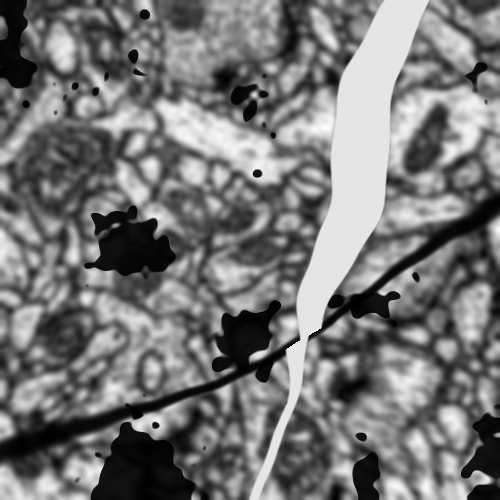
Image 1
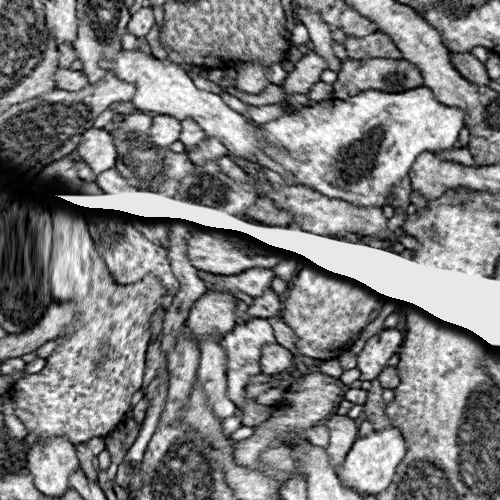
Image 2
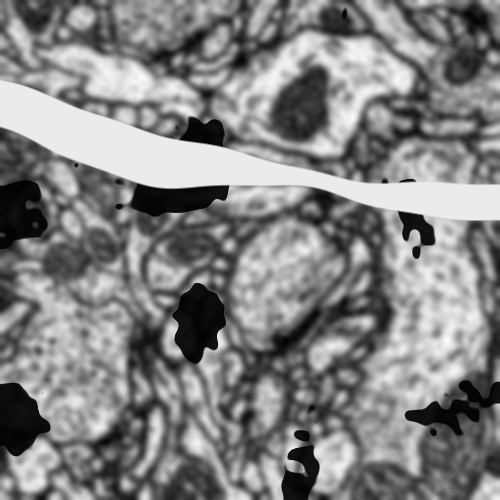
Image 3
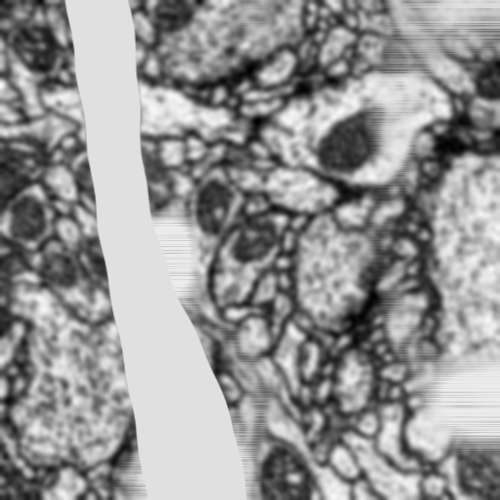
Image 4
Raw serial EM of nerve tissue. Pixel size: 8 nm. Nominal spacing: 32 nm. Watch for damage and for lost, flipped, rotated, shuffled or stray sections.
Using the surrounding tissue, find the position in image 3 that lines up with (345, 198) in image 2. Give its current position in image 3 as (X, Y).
(302, 149)

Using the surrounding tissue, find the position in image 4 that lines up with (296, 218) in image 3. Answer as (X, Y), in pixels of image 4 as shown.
(333, 221)

